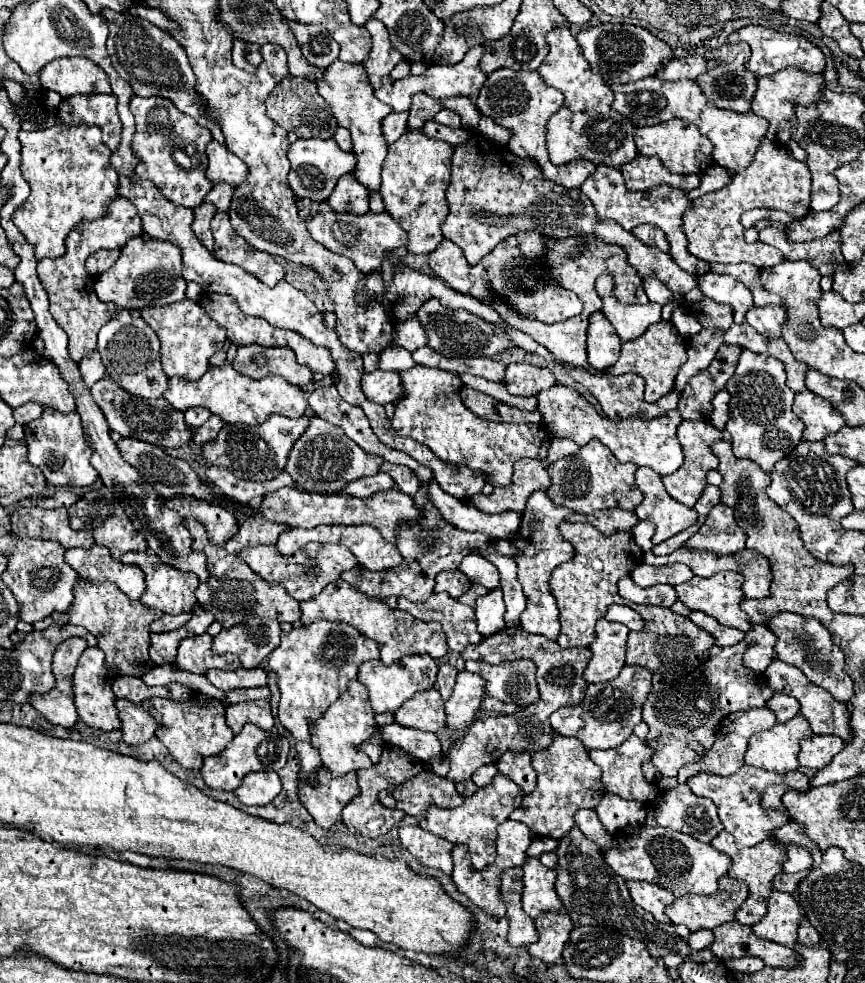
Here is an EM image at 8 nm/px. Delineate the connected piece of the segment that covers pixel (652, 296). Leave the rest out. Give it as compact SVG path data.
M644 279L644 289L646 289L646 295L650 301L654 303L660 303L664 305L666 301L672 299L672 293L666 289L664 283L660 283L658 279Z

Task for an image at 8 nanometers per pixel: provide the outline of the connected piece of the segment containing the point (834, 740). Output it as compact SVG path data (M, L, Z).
M814 735L810 739L800 741L800 747L800 765L818 771L828 765L838 751L842 751L844 741L840 741L840 737L836 735Z

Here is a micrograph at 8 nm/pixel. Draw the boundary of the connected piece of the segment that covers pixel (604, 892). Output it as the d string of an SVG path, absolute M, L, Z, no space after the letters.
M572 827L568 836L559 840L554 853L558 855L556 893L564 905L564 911L572 917L572 923L576 927L604 925L604 927L618 929L628 937L638 937L640 941L644 941L652 957L664 957L670 953L676 953L682 957L690 955L688 945L678 937L678 933L674 931L674 925L658 923L650 913L640 909L630 899L626 881L620 875L612 873L612 869L606 865L600 847L596 843L590 843L576 827Z

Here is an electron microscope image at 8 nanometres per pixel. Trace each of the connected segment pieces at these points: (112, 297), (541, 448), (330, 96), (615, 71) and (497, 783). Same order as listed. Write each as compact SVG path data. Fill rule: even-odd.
M140 237L130 239L124 249L120 251L118 261L96 277L96 291L98 299L104 303L116 303L118 307L126 309L144 309L144 307L164 307L184 299L186 281L182 277L182 253L176 245L166 241L148 243L140 241Z
M414 365L400 371L404 397L396 403L392 427L400 437L416 439L436 453L446 463L464 465L476 473L486 475L486 483L492 487L504 487L512 479L512 467L520 457L544 459L550 447L550 435L542 425L532 423L492 423L480 421L460 401L462 379L456 373Z
M334 61L326 69L324 79L318 81L318 93L328 101L338 125L348 129L352 135L354 155L358 159L356 173L354 173L356 179L366 189L378 189L380 187L380 167L382 167L386 151L388 151L388 143L386 143L384 133L382 133L382 119L388 113L392 113L392 109L374 97L374 91L366 79L362 65Z
M602 23L596 27L588 27L580 31L576 39L584 51L584 57L590 61L592 71L598 73L606 85L630 83L642 77L656 75L664 67L664 61L674 57L668 43L654 37L644 27L626 25L626 23Z
M496 775L488 787L478 789L474 795L464 797L464 803L456 809L440 809L436 805L428 807L426 813L426 829L434 835L444 837L450 843L462 843L468 847L472 857L472 867L476 871L488 867L494 861L494 845L496 845L496 827L504 823L514 809L520 807L522 793L520 787L504 775Z

